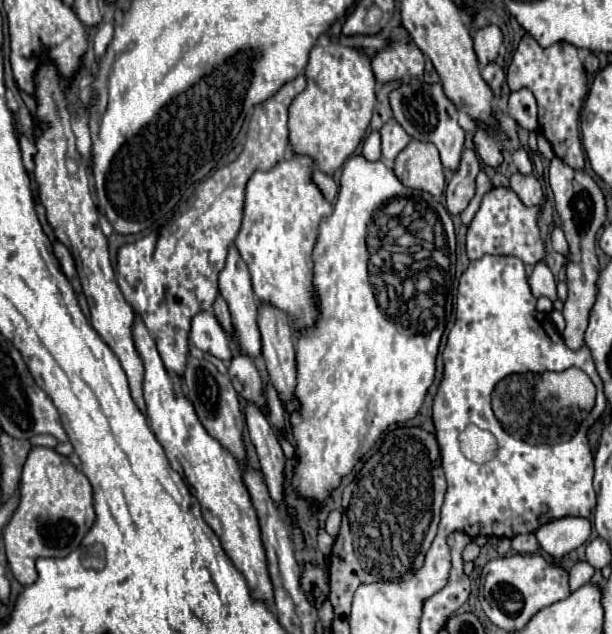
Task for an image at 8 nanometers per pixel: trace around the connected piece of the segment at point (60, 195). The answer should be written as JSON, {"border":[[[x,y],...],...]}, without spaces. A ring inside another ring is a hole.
{"border":[[[42,63],[36,73],[36,101],[38,101],[38,121],[46,123],[46,131],[36,139],[36,181],[40,185],[40,201],[46,207],[46,217],[54,229],[54,235],[60,243],[64,243],[76,263],[78,277],[82,281],[82,291],[88,299],[90,307],[90,323],[100,333],[100,337],[108,343],[114,355],[120,359],[122,369],[130,381],[132,397],[142,413],[146,413],[146,403],[142,397],[142,379],[144,379],[144,365],[134,347],[132,325],[134,325],[134,311],[122,297],[122,291],[116,283],[114,269],[108,255],[108,241],[98,225],[98,211],[94,199],[90,195],[90,177],[86,167],[82,165],[80,153],[76,151],[76,137],[70,129],[70,115],[68,105],[64,99],[64,91],[60,87],[60,77],[52,63]]]}

